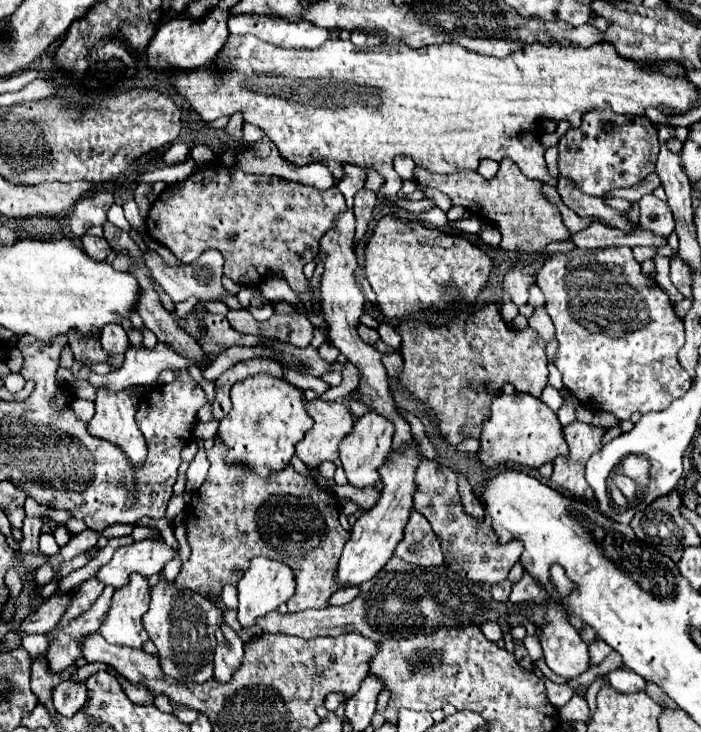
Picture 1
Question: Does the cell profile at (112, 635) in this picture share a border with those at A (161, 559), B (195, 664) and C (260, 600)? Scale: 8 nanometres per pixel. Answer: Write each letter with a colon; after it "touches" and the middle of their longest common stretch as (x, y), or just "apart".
A: touches (129, 579)
B: touches (145, 613)
C: apart

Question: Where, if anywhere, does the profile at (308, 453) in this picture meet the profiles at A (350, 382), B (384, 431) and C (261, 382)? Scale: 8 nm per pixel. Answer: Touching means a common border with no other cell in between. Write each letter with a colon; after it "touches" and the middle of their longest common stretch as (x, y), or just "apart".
A: touches (330, 402)
B: touches (345, 437)
C: touches (308, 428)

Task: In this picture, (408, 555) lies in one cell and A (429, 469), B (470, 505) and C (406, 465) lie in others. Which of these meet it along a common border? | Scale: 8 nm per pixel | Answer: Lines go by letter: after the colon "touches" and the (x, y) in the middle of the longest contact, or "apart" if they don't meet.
A: touches (433, 531)
B: apart
C: touches (403, 532)

